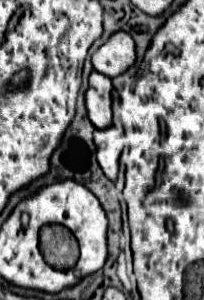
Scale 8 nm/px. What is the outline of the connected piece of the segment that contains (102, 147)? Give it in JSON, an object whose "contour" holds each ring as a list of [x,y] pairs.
{"contour":[[[115,126],[107,130],[95,130],[95,146],[97,146],[97,162],[109,180],[117,180],[119,172],[119,156],[123,150],[121,134]]]}

